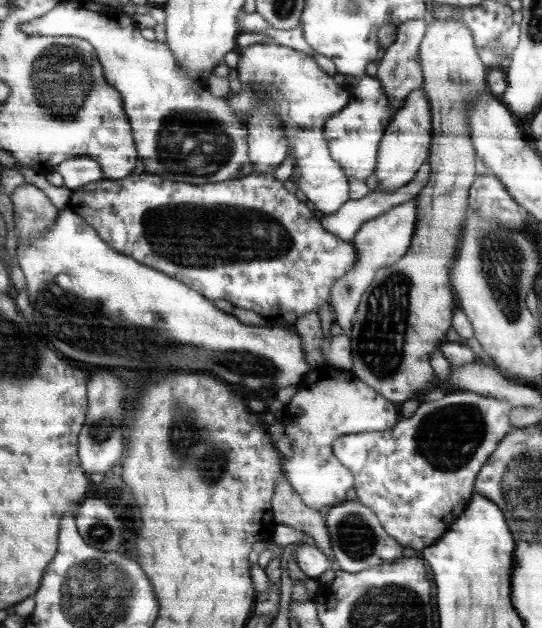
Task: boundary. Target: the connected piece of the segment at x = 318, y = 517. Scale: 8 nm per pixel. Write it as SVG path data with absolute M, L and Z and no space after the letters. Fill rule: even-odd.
M277 477L276 492L273 495L273 512L276 525L284 524L300 530L315 540L315 546L333 559L334 552L329 538L329 531L325 522L325 516L319 511L303 504L301 496L294 492L287 477ZM277 494L277 496L275 496Z

